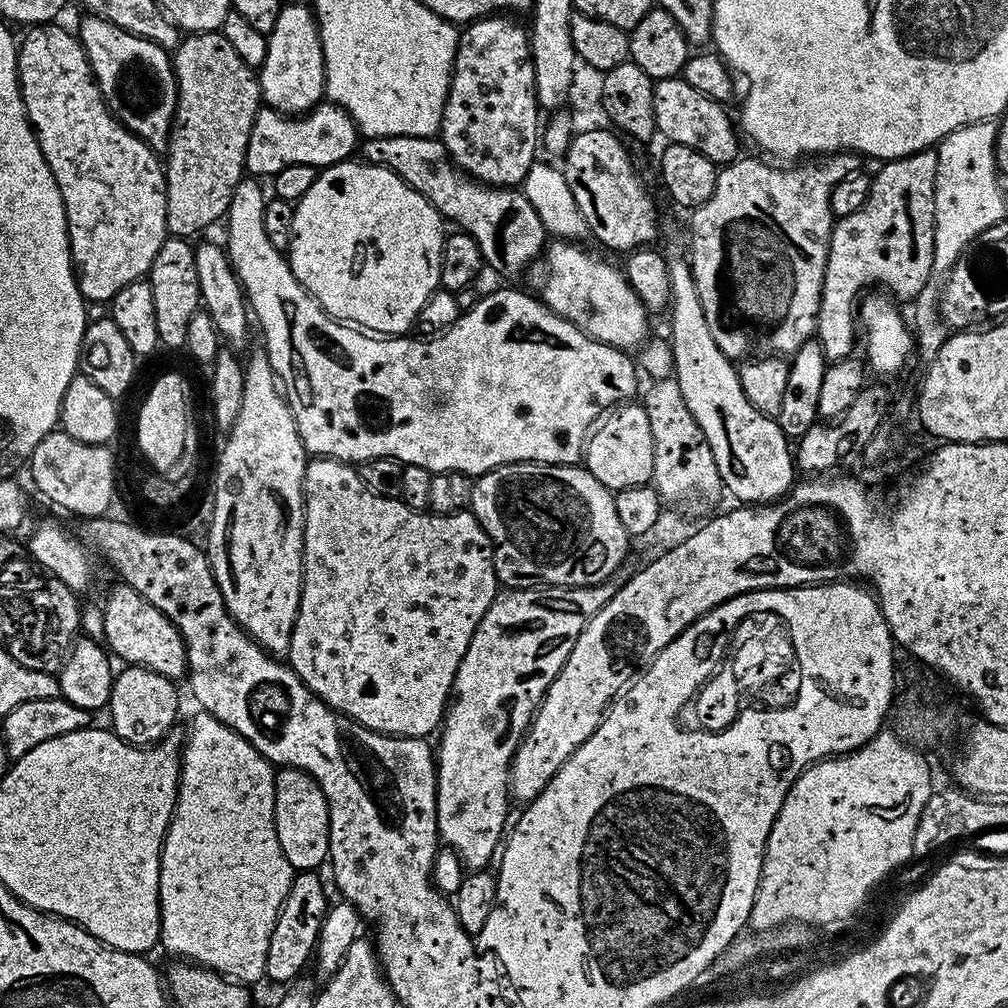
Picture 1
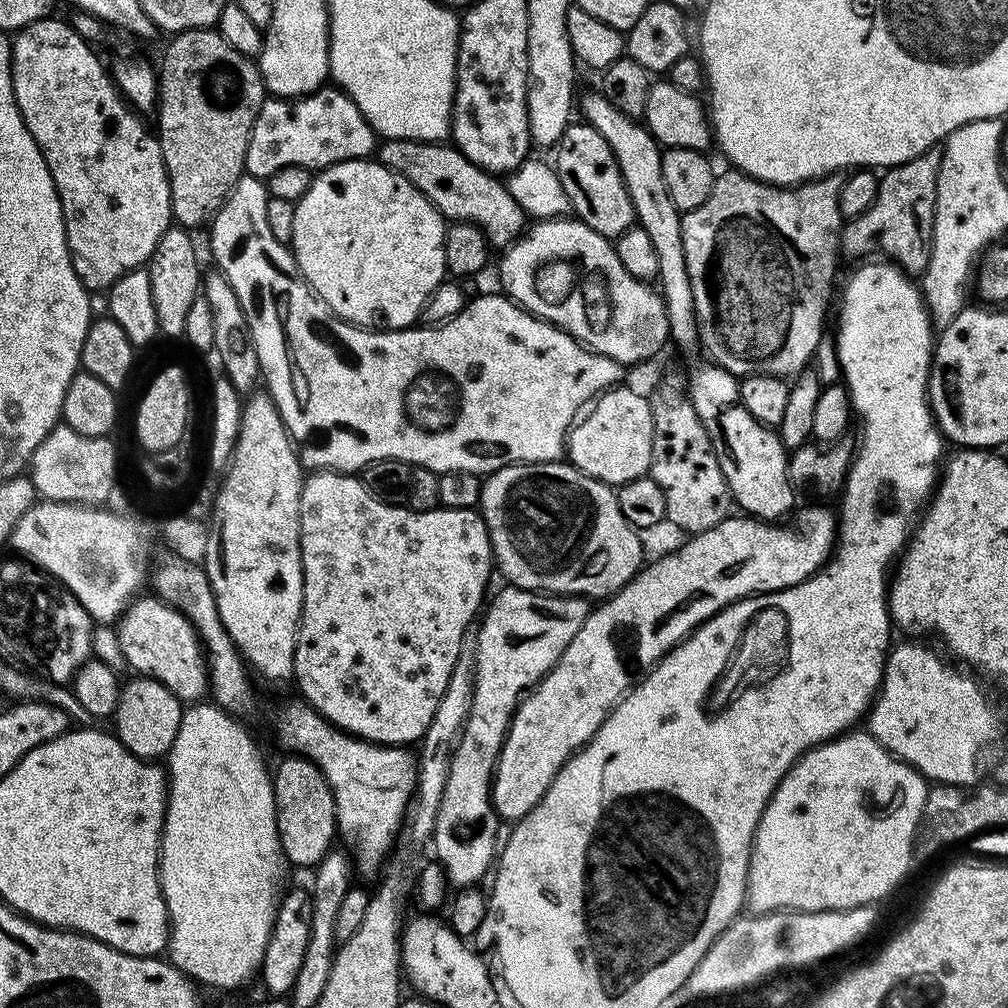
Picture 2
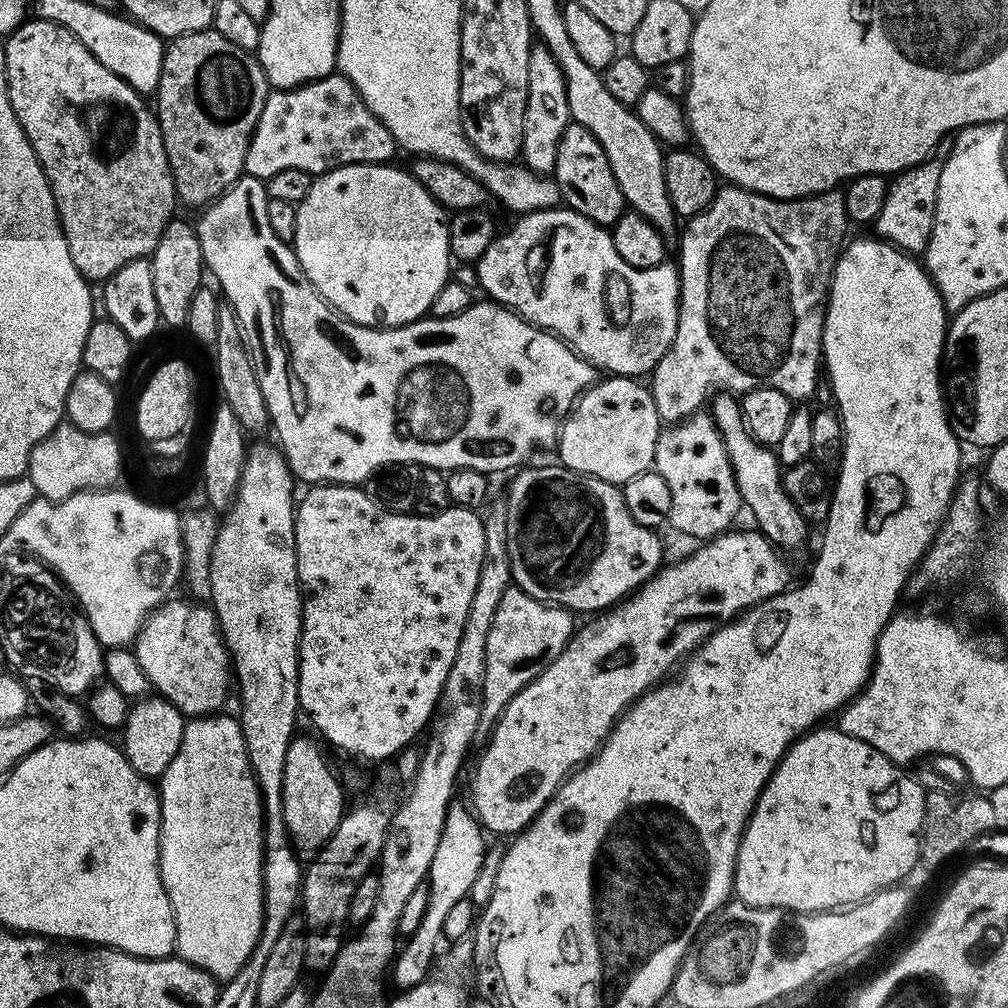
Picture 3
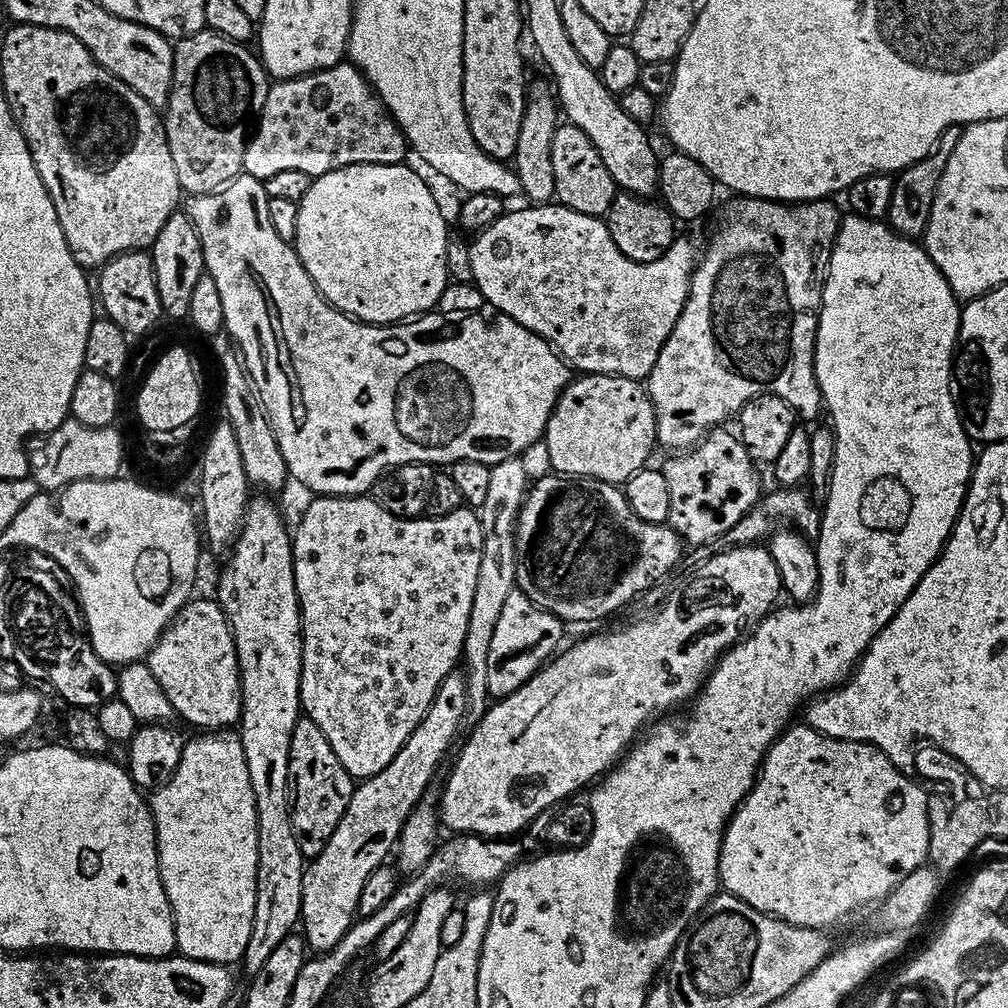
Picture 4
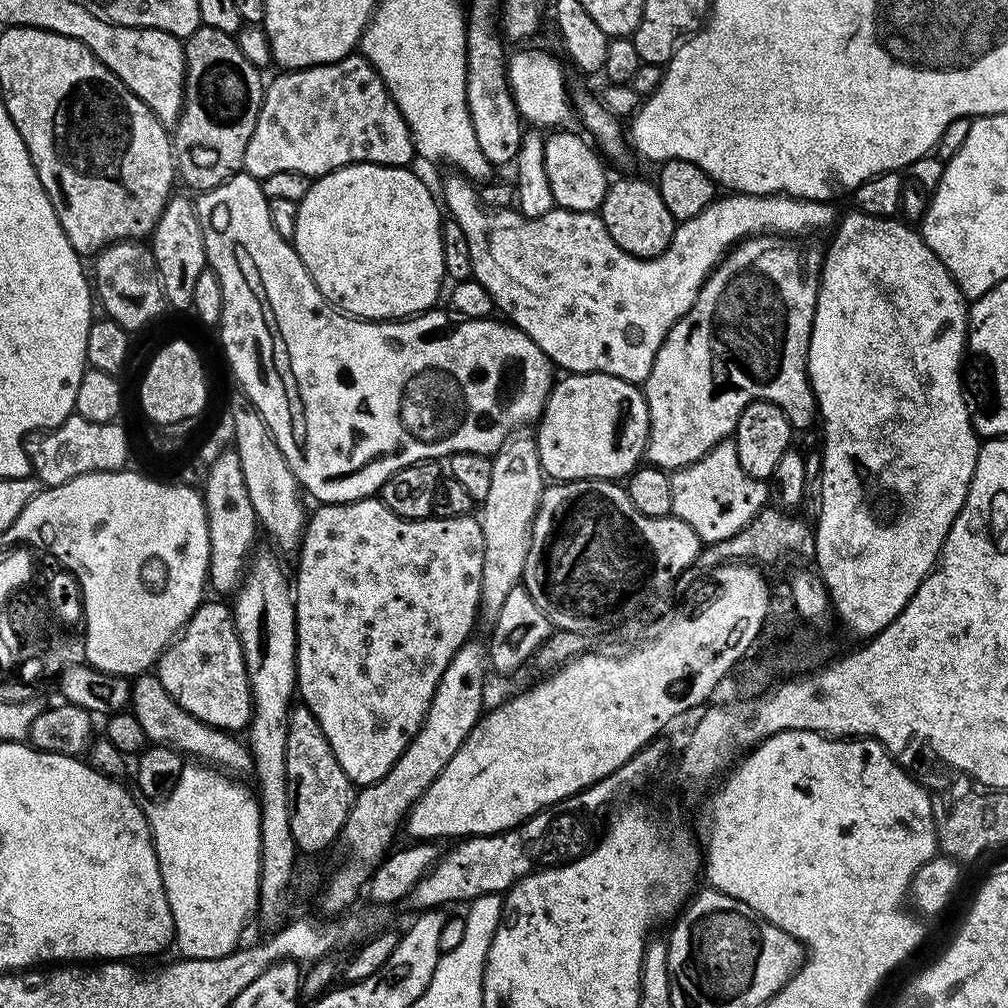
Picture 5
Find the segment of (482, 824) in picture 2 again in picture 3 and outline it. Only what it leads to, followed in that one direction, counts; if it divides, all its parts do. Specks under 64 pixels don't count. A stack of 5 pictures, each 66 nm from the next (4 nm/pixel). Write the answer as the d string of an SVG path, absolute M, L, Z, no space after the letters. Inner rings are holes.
M511 586L498 602L498 614L494 614L494 626L490 626L490 638L486 638L486 678L484 679L484 706L481 729L491 729L500 719L504 708L535 676L544 673L574 635L573 613L554 604L544 604ZM453 802L448 806L446 822L442 826L442 834L438 842L438 850L434 850L434 862L430 866L426 883L428 886L428 905L422 917L422 926L412 936L403 941L402 947L394 957L390 969L390 980L397 984L397 989L413 988L429 979L428 967L436 956L436 943L441 943L442 933L446 926L446 918L450 909L457 902L462 902L469 895L468 891L476 884L480 871L484 868L484 836L485 829L476 819L467 803Z

